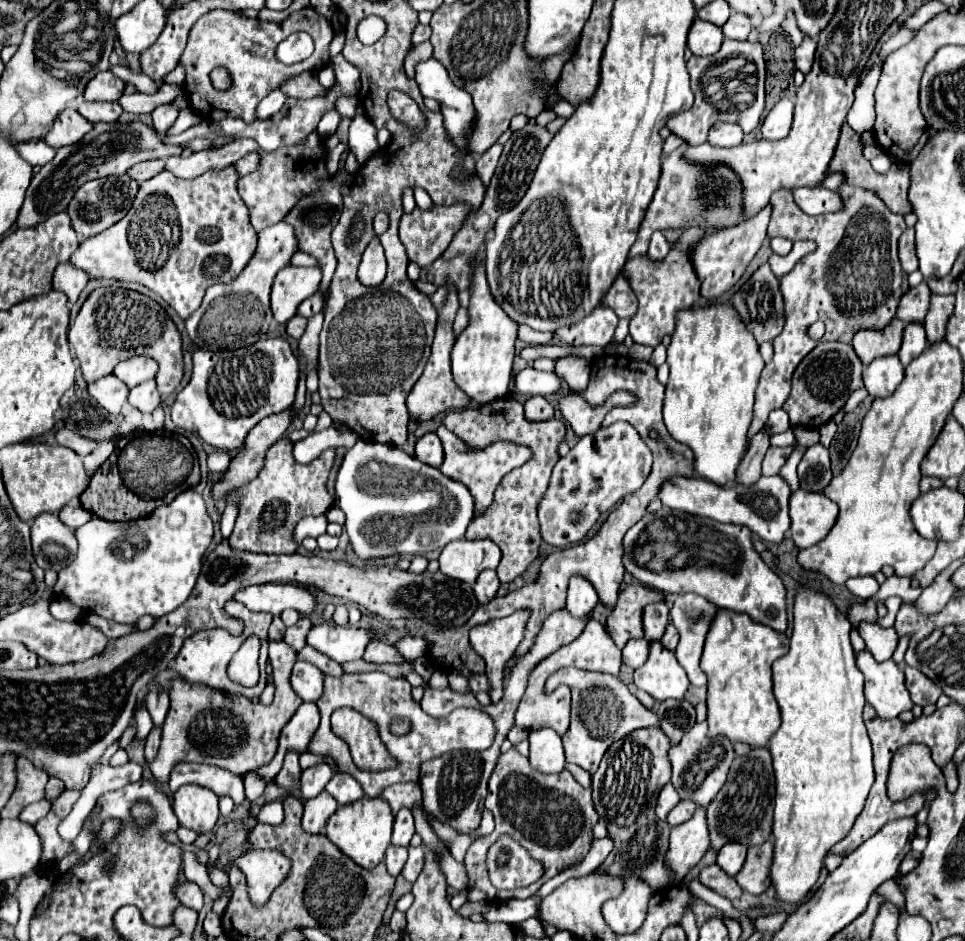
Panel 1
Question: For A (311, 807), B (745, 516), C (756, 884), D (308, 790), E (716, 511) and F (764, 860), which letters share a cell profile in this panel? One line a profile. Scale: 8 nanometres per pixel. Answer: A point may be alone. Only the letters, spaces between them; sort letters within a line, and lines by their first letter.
A
B E
C F
D

